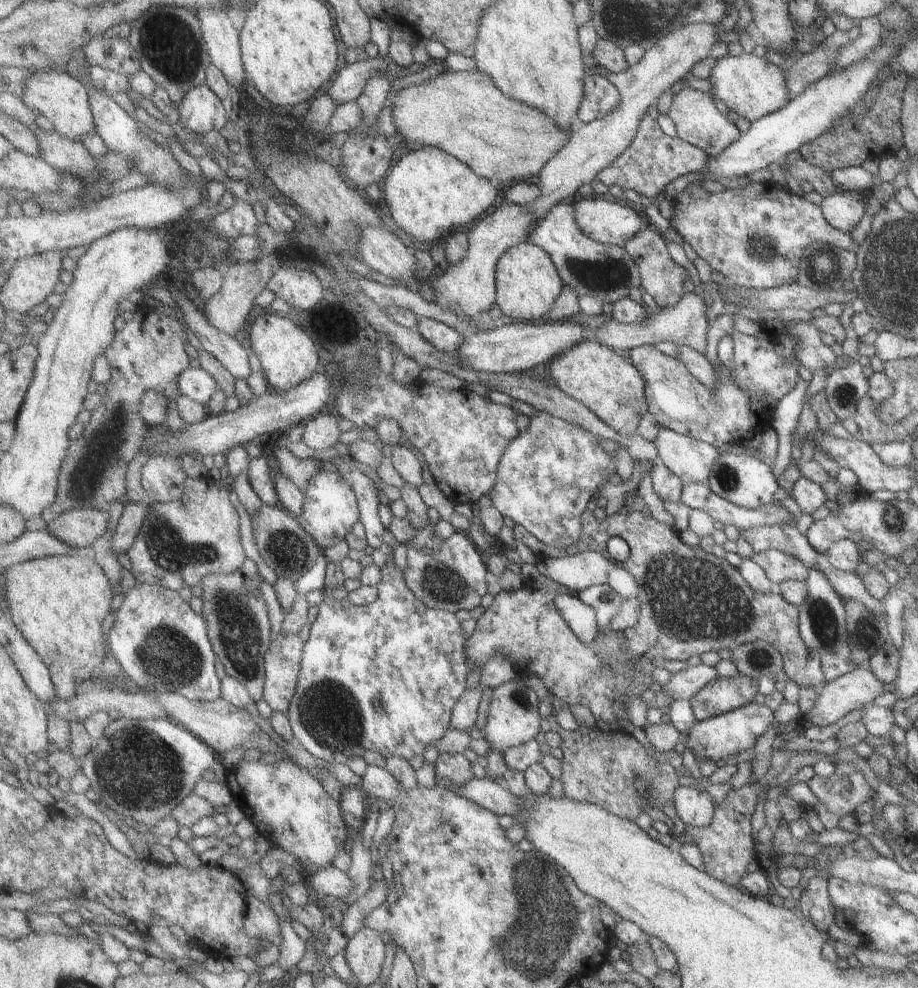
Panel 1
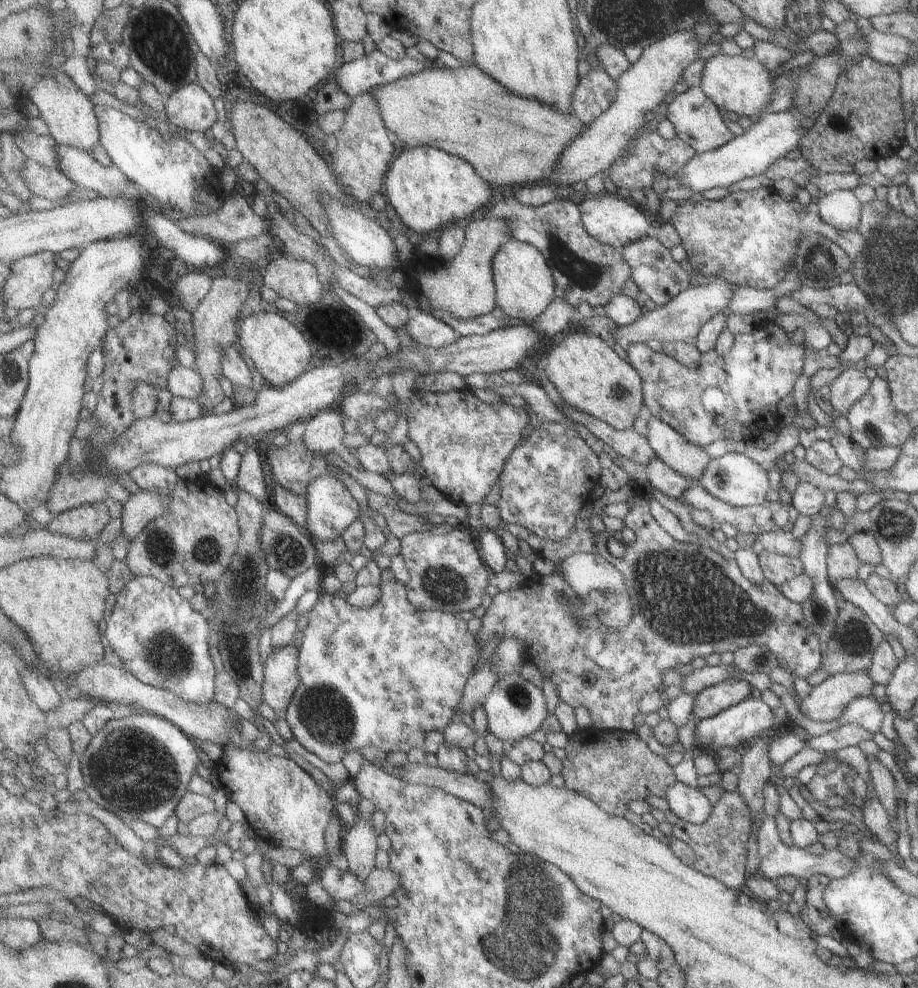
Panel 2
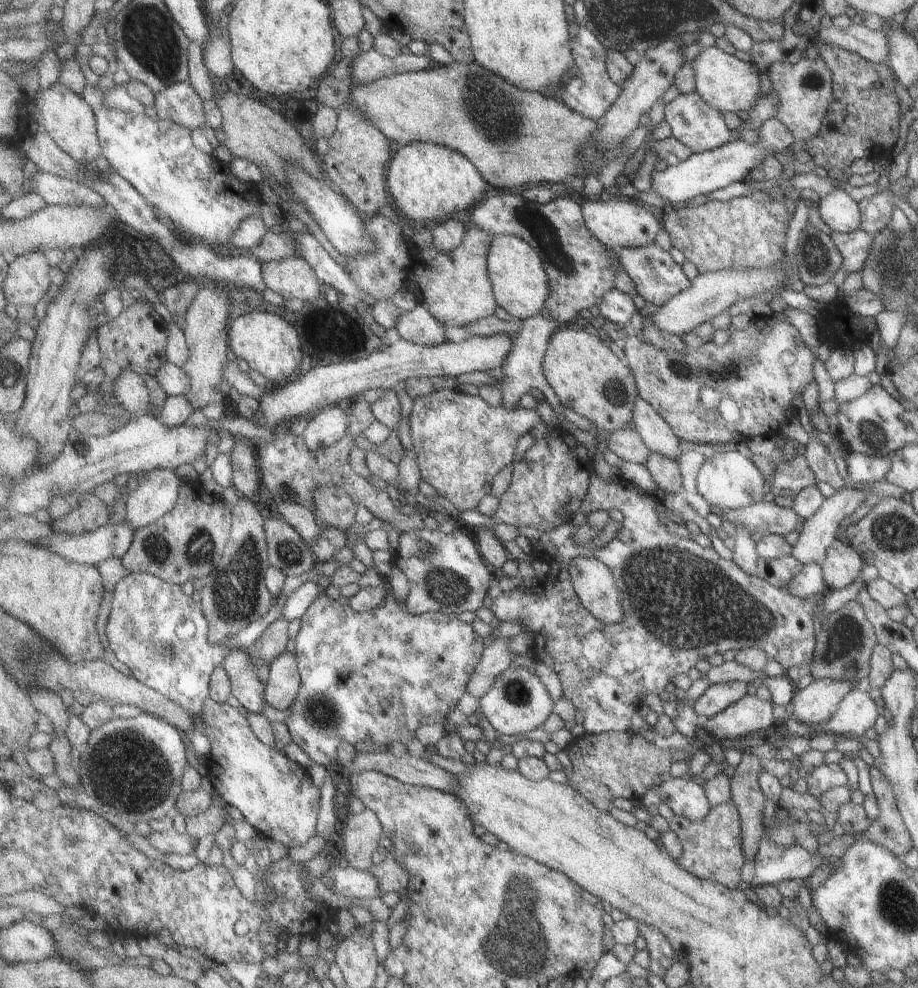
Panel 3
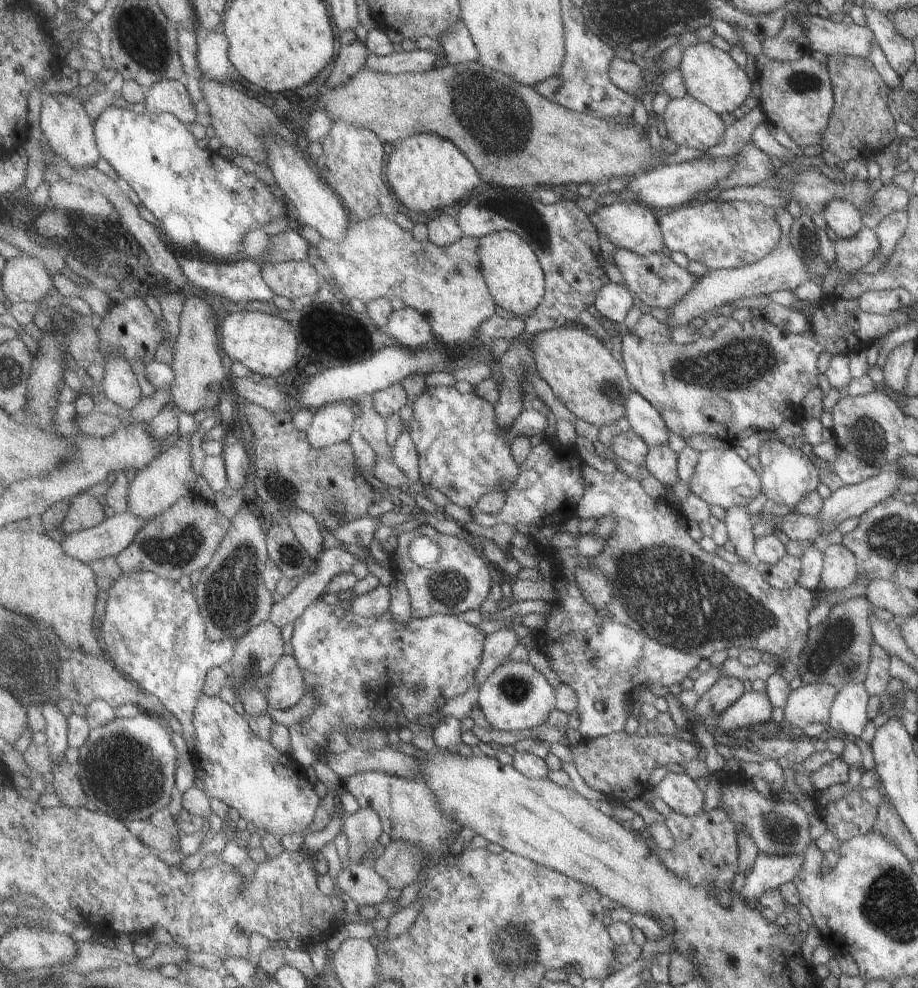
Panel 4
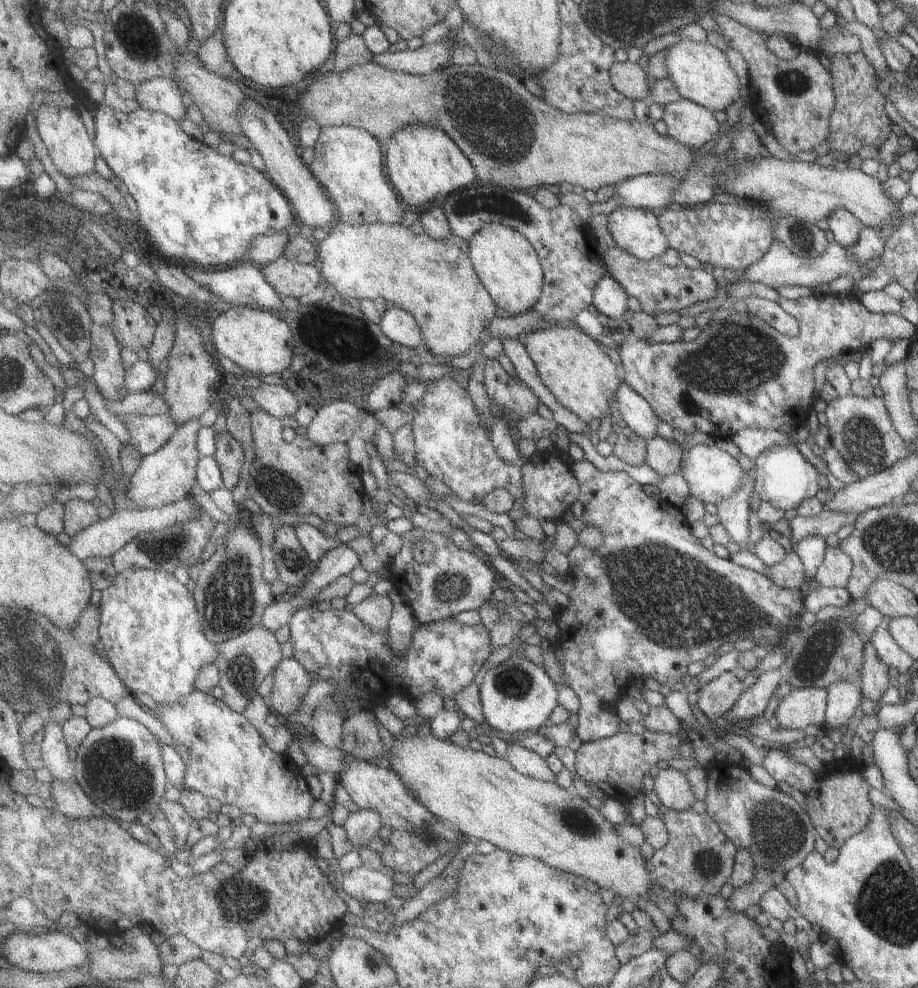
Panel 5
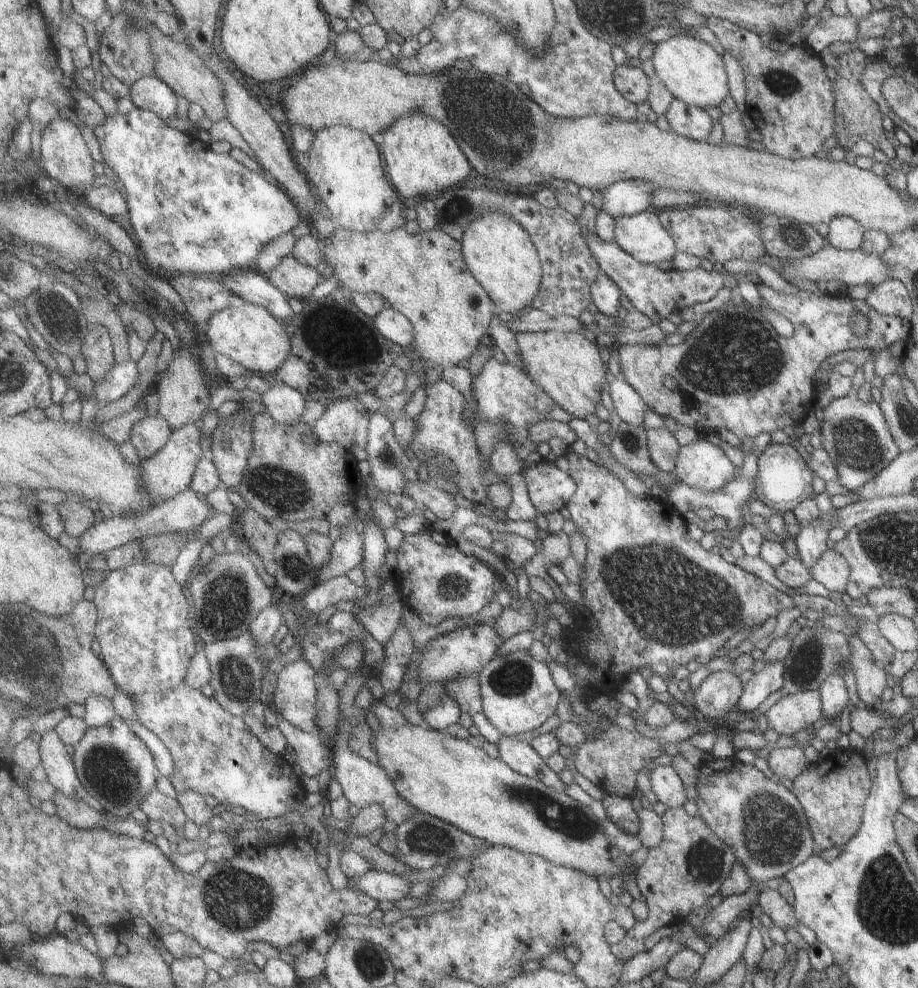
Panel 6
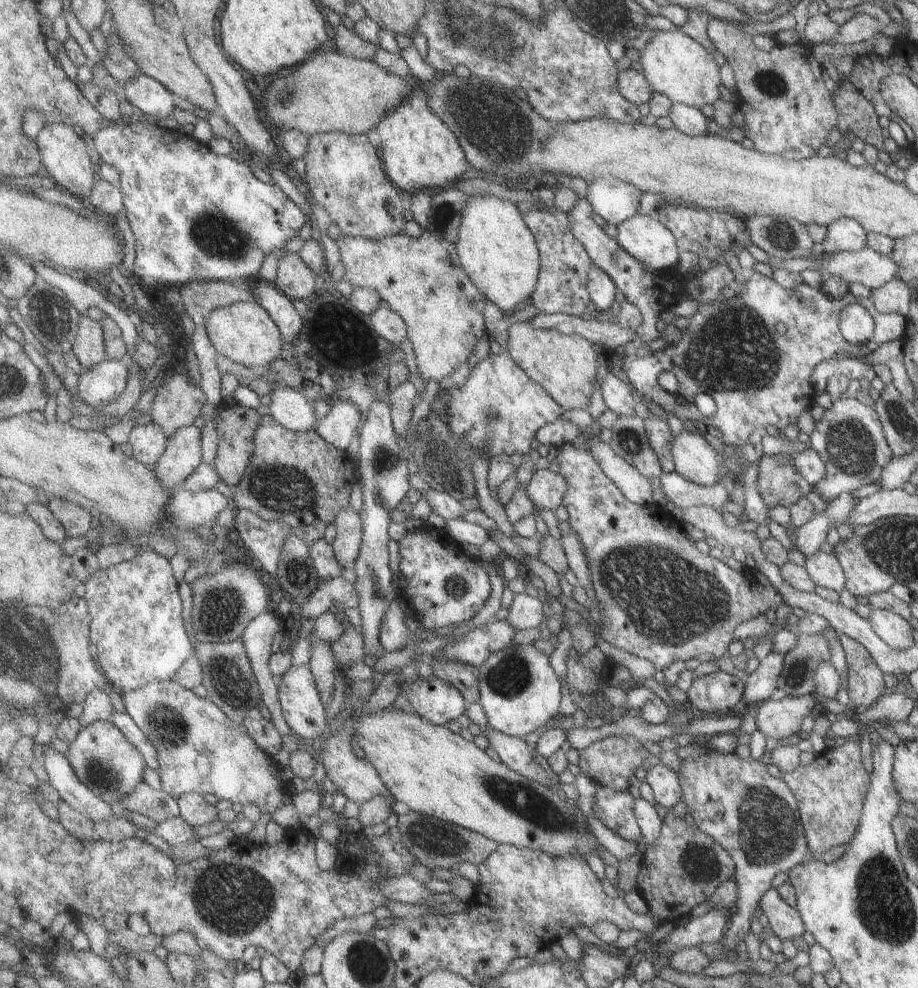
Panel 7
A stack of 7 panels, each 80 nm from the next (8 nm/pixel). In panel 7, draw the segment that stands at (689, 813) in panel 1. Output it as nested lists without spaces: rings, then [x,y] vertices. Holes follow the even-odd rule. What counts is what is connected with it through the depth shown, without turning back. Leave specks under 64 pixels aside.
[[[661,762],[647,770],[645,781],[652,789],[657,803],[666,809],[677,806],[684,798],[680,775],[667,762]]]

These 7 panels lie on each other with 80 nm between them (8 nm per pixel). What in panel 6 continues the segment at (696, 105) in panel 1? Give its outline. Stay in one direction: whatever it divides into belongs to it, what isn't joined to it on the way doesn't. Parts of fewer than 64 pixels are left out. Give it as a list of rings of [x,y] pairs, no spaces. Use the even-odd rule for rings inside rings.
[[[675,99],[664,115],[670,122],[671,131],[696,141],[706,141],[715,126],[707,110],[679,99]]]

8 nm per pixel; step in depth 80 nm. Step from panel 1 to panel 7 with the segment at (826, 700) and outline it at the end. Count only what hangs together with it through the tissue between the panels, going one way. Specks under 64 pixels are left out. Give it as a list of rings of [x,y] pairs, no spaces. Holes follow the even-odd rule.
[[[813,693],[781,695],[762,702],[755,718],[757,729],[764,736],[781,740],[799,730],[805,716],[813,716],[820,709]]]

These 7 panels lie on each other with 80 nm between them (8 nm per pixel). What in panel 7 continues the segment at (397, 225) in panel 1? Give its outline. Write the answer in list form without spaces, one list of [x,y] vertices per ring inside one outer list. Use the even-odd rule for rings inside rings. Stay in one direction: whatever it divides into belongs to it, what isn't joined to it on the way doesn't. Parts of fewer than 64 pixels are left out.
[[[421,86],[393,113],[389,113],[375,131],[381,138],[382,154],[388,177],[404,190],[421,190],[445,186],[472,172],[472,167],[457,135],[451,127],[430,108],[428,96]]]

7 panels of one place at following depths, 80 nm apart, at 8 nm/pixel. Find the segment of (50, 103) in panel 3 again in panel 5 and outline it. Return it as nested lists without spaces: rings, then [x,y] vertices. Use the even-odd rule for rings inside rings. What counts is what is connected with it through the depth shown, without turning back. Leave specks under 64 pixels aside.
[[[45,103],[38,108],[37,130],[41,140],[46,145],[48,154],[58,172],[65,178],[89,174],[96,170],[99,150],[95,143],[95,138],[89,136],[85,122],[81,118],[79,111],[73,107],[53,107]]]

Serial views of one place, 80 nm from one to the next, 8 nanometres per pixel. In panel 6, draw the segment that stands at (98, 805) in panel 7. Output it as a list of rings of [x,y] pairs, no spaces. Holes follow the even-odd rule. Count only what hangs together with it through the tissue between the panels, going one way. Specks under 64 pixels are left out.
[[[55,728],[47,731],[39,743],[42,765],[48,774],[48,781],[57,791],[88,802],[88,790],[79,780],[74,760],[69,756],[66,744]]]

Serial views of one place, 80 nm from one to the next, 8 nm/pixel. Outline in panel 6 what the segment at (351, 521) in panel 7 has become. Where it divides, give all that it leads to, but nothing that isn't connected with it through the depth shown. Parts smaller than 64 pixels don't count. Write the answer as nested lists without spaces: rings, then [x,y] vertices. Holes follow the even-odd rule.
[[[355,522],[342,525],[341,529],[341,538],[334,542],[330,559],[319,570],[318,582],[321,584],[364,564],[364,538],[357,532]]]

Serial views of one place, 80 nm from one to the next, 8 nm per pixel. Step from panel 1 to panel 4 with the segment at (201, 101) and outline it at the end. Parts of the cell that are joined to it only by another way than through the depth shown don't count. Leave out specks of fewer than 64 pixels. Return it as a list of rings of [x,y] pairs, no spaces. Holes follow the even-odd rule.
[[[162,80],[146,92],[144,105],[155,114],[171,113],[186,125],[197,120],[194,100],[184,80]]]

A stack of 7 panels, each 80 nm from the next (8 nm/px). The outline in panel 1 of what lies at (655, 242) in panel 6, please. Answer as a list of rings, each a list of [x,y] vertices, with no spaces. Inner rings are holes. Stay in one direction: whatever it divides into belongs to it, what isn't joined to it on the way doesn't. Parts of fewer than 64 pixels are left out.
[[[593,195],[574,204],[577,224],[589,238],[603,244],[625,246],[650,223],[645,222],[631,203],[610,196]]]

